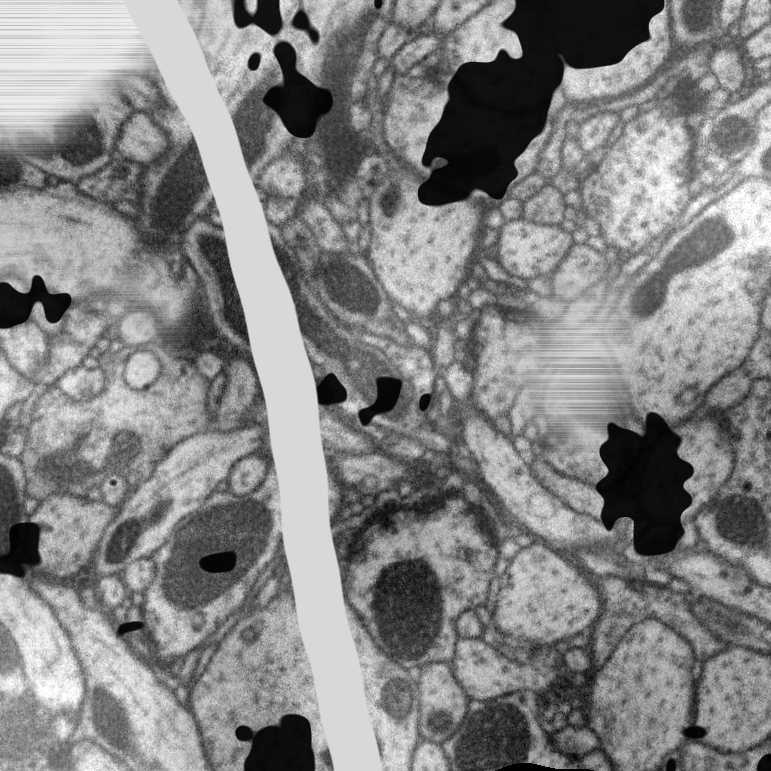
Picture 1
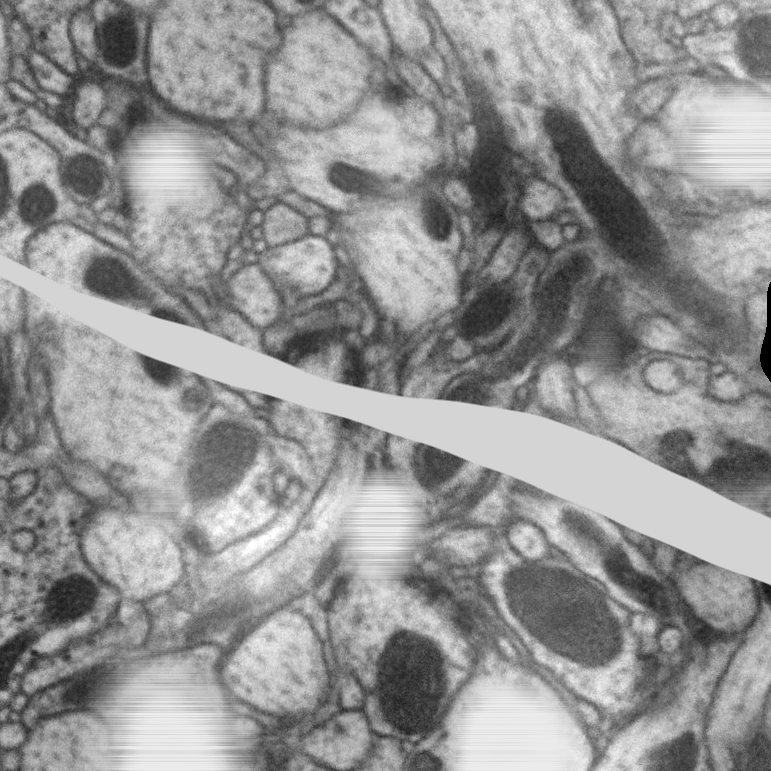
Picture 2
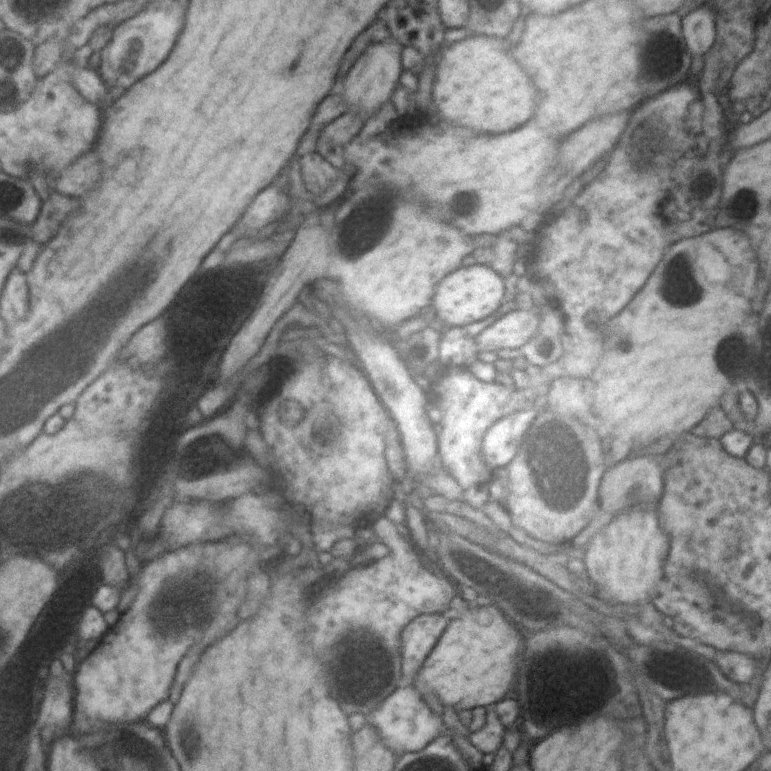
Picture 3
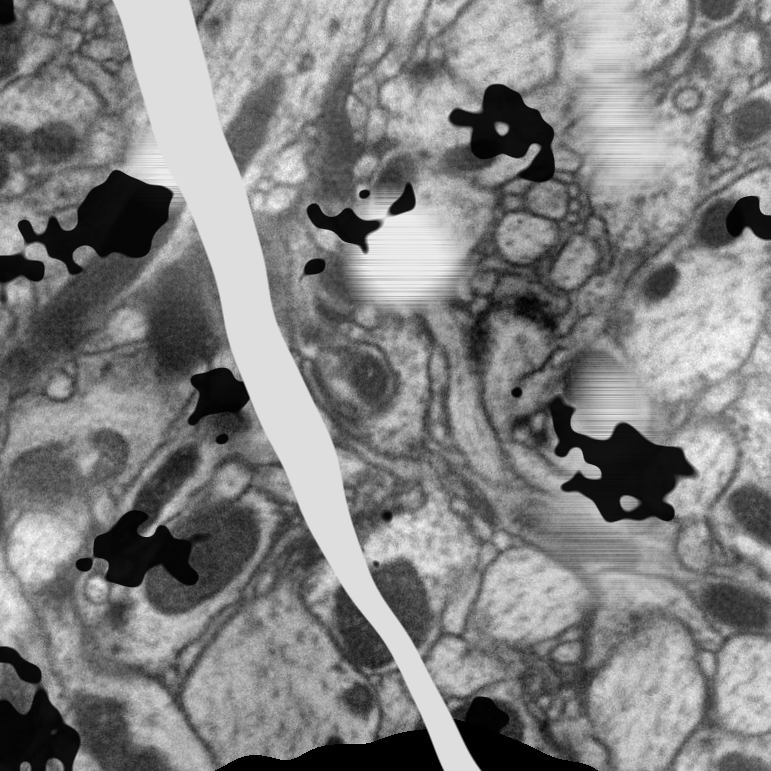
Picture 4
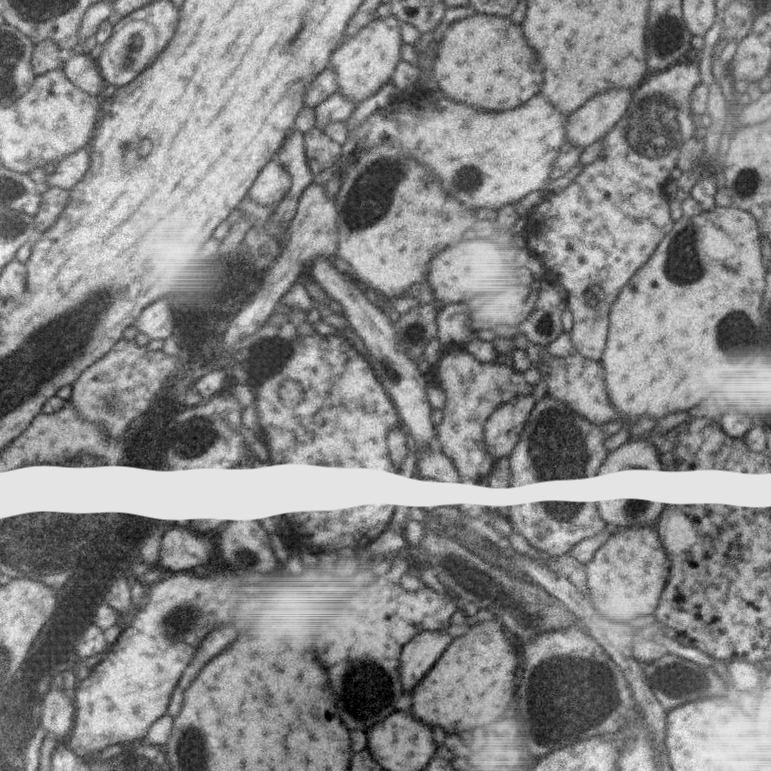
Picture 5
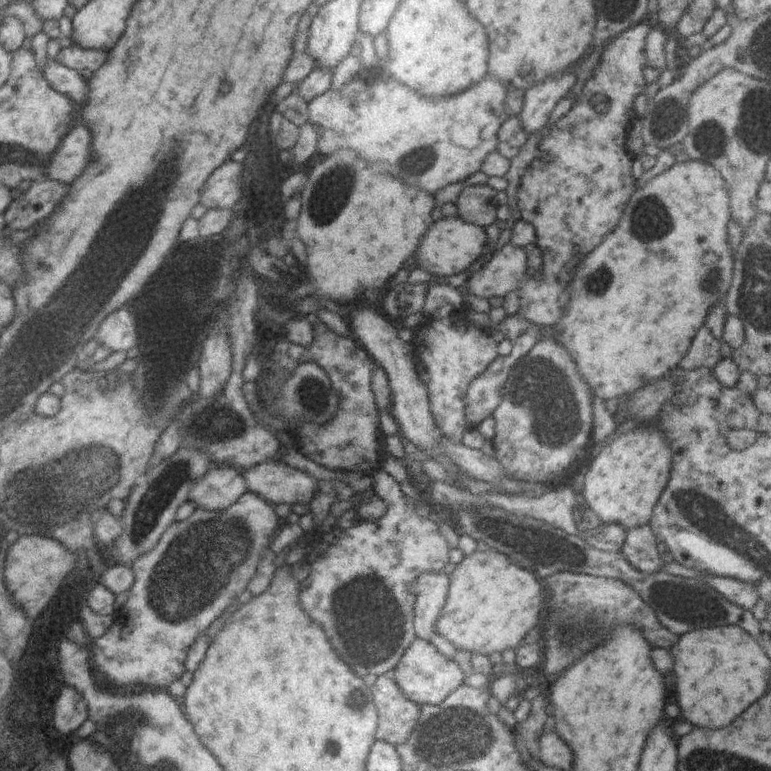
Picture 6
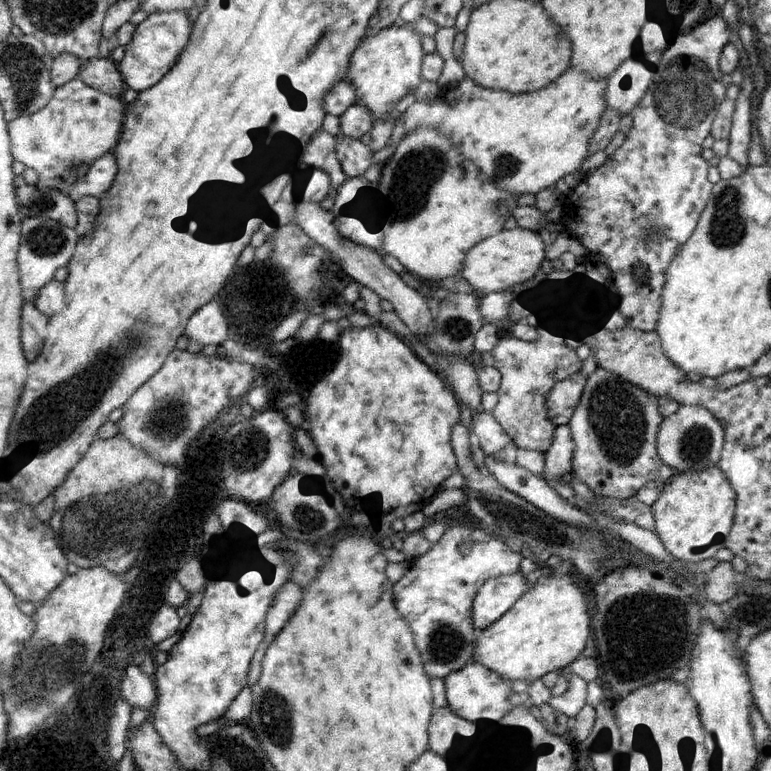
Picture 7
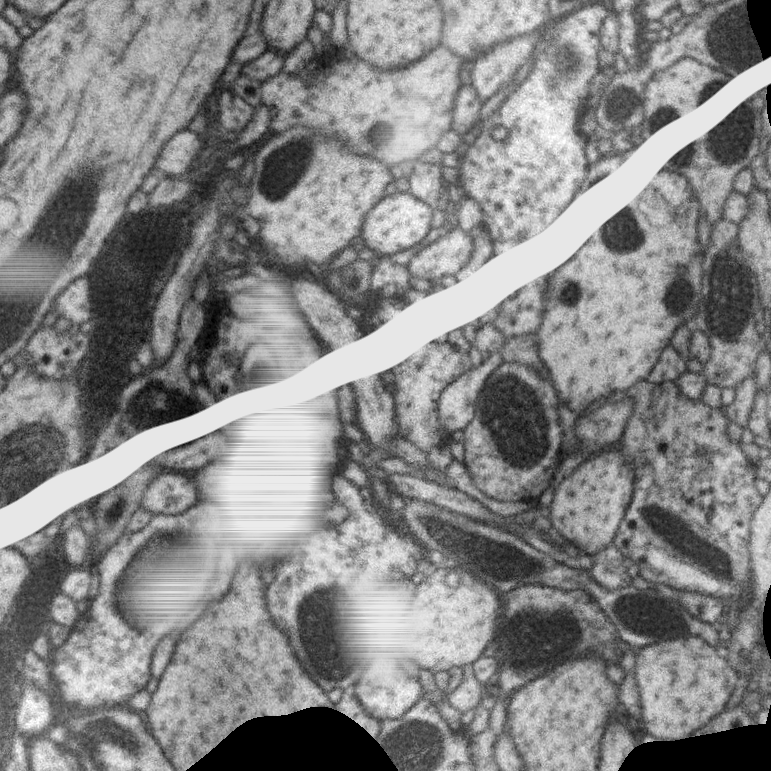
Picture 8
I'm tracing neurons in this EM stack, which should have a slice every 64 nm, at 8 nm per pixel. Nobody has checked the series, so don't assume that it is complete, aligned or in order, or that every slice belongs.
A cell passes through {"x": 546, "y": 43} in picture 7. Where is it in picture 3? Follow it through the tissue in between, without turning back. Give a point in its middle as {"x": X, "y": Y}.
{"x": 479, "y": 85}

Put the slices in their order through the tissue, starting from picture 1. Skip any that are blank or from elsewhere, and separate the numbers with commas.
1, 2, 4, 6, 8, 3, 5, 7

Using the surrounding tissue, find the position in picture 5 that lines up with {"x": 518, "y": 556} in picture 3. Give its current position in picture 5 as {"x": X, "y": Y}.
{"x": 518, "y": 566}

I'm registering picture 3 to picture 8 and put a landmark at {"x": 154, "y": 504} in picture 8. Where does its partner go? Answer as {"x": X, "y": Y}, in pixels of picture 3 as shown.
{"x": 193, "y": 528}

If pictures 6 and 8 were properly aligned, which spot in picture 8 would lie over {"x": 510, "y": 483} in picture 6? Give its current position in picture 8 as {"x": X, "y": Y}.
{"x": 476, "y": 500}

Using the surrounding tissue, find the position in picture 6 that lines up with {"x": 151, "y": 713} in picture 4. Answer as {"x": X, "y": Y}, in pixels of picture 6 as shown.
{"x": 160, "y": 723}

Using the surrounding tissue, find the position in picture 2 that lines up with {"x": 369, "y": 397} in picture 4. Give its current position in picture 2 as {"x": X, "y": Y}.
{"x": 442, "y": 474}

